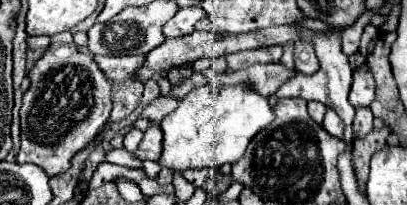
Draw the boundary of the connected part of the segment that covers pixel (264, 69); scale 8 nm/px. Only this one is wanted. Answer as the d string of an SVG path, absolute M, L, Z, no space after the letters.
M277 62L277 64L257 64L251 68L239 70L239 72L225 72L219 76L221 76L221 84L227 84L227 82L235 84L235 82L243 82L243 80L251 78L251 82L259 94L273 96L283 86L283 82L291 80L291 76L295 76L295 74L297 74L295 68L287 68L285 64Z

